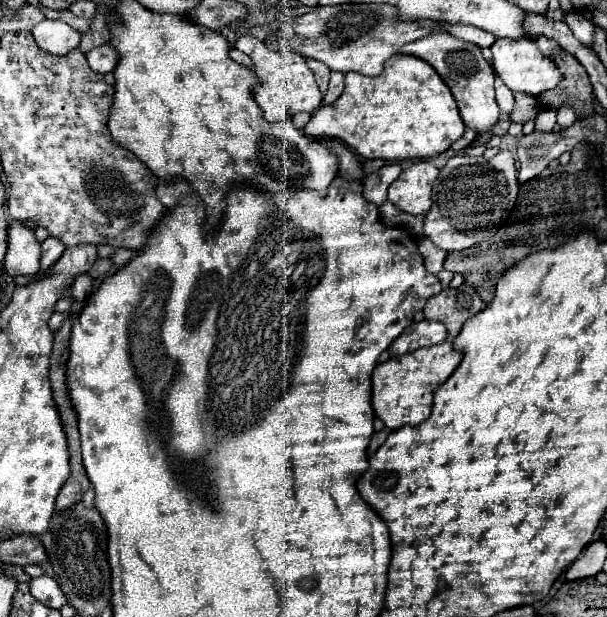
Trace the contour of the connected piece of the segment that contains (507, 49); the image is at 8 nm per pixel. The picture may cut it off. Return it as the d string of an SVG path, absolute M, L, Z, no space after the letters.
M496 39L494 45L490 47L490 51L492 51L492 67L510 91L540 95L542 91L554 89L560 81L560 71L556 69L556 65L546 55L542 55L542 51L536 47L534 41L528 41L528 39L522 39L522 41Z

